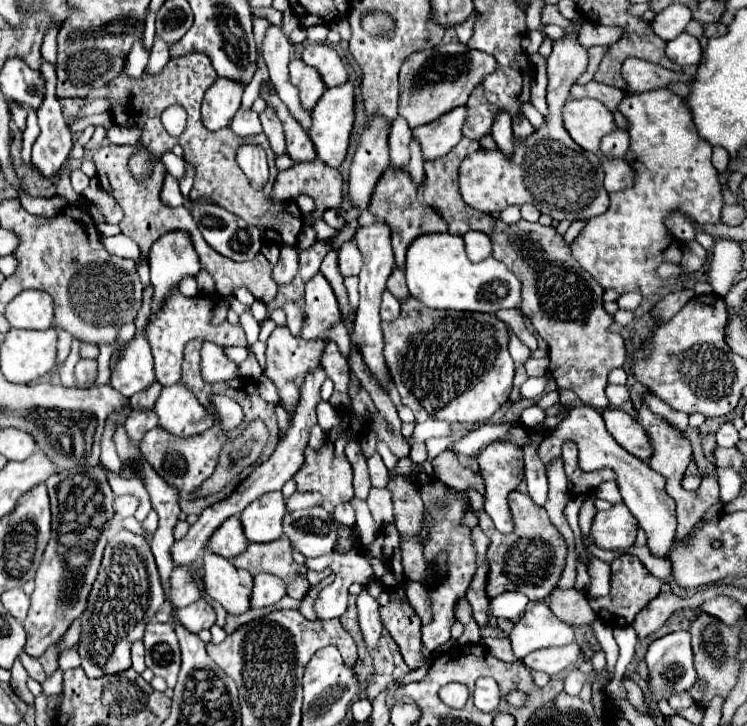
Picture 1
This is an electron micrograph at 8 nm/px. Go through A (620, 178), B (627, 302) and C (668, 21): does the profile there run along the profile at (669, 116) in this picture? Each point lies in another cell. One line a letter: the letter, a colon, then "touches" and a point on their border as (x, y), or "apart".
A: touches (633, 177)
B: touches (632, 292)
C: apart

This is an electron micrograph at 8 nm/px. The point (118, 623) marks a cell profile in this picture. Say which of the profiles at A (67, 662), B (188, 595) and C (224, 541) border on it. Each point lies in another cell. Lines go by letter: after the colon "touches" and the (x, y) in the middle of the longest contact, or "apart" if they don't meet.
A: touches (79, 654)
B: touches (164, 596)
C: apart

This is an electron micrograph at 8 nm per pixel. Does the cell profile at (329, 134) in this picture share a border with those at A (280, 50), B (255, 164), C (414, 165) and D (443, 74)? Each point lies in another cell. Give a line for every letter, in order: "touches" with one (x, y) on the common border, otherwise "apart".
A: touches (311, 121)
B: apart
C: apart
D: apart

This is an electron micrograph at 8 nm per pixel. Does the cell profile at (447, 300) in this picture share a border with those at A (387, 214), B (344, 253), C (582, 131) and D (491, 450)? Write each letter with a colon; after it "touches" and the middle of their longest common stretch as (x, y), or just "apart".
A: touches (414, 239)
B: apart
C: apart
D: apart

